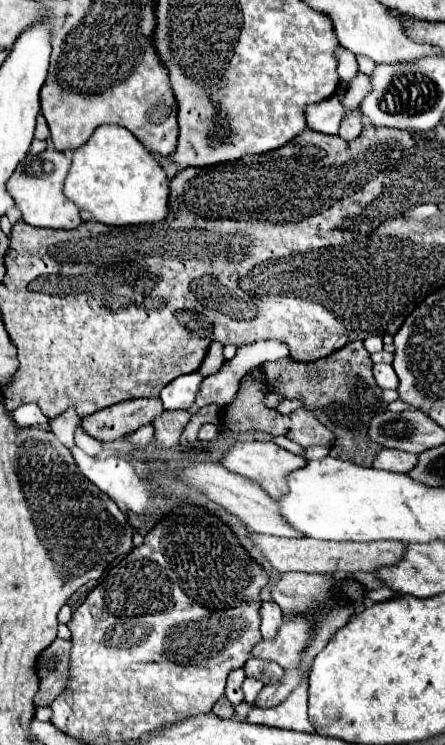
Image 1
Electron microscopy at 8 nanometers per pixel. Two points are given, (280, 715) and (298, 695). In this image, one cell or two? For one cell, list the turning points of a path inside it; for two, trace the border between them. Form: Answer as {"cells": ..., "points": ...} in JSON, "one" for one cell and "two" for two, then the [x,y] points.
{"cells":"one","points":[[294,713]]}

